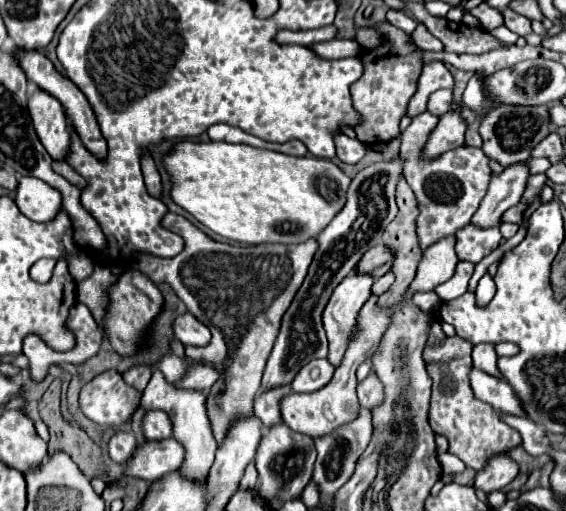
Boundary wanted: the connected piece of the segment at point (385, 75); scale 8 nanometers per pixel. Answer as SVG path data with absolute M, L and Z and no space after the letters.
M388 21L374 23L372 29L382 37L382 41L378 47L360 55L364 75L350 87L354 109L360 113L360 125L354 125L354 133L360 141L366 141L368 145L386 143L400 133L398 123L406 113L410 97L416 93L416 79L422 71L424 53L408 33L396 29L394 25L388 25Z

